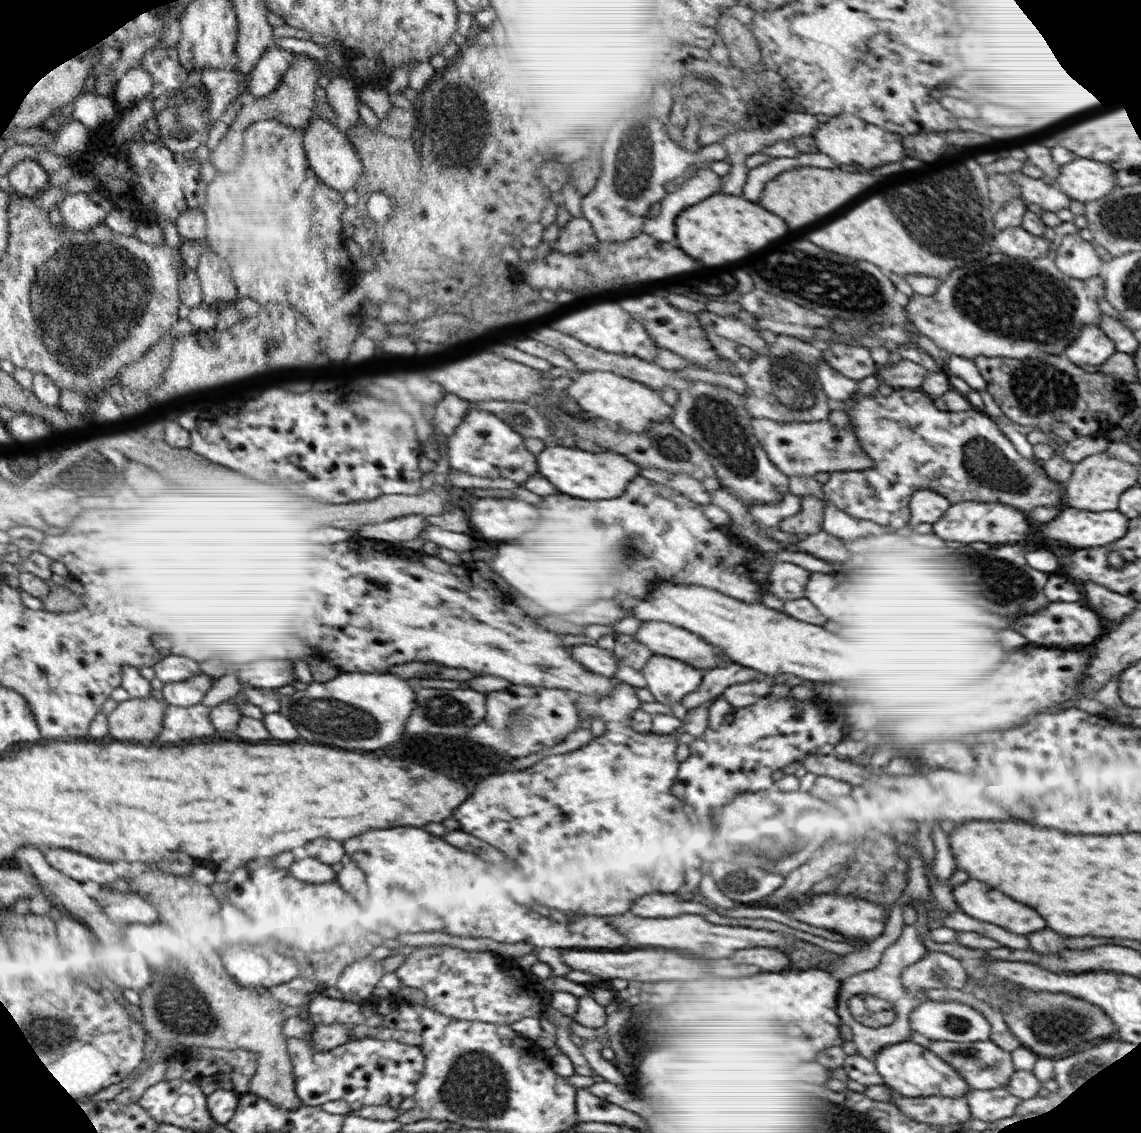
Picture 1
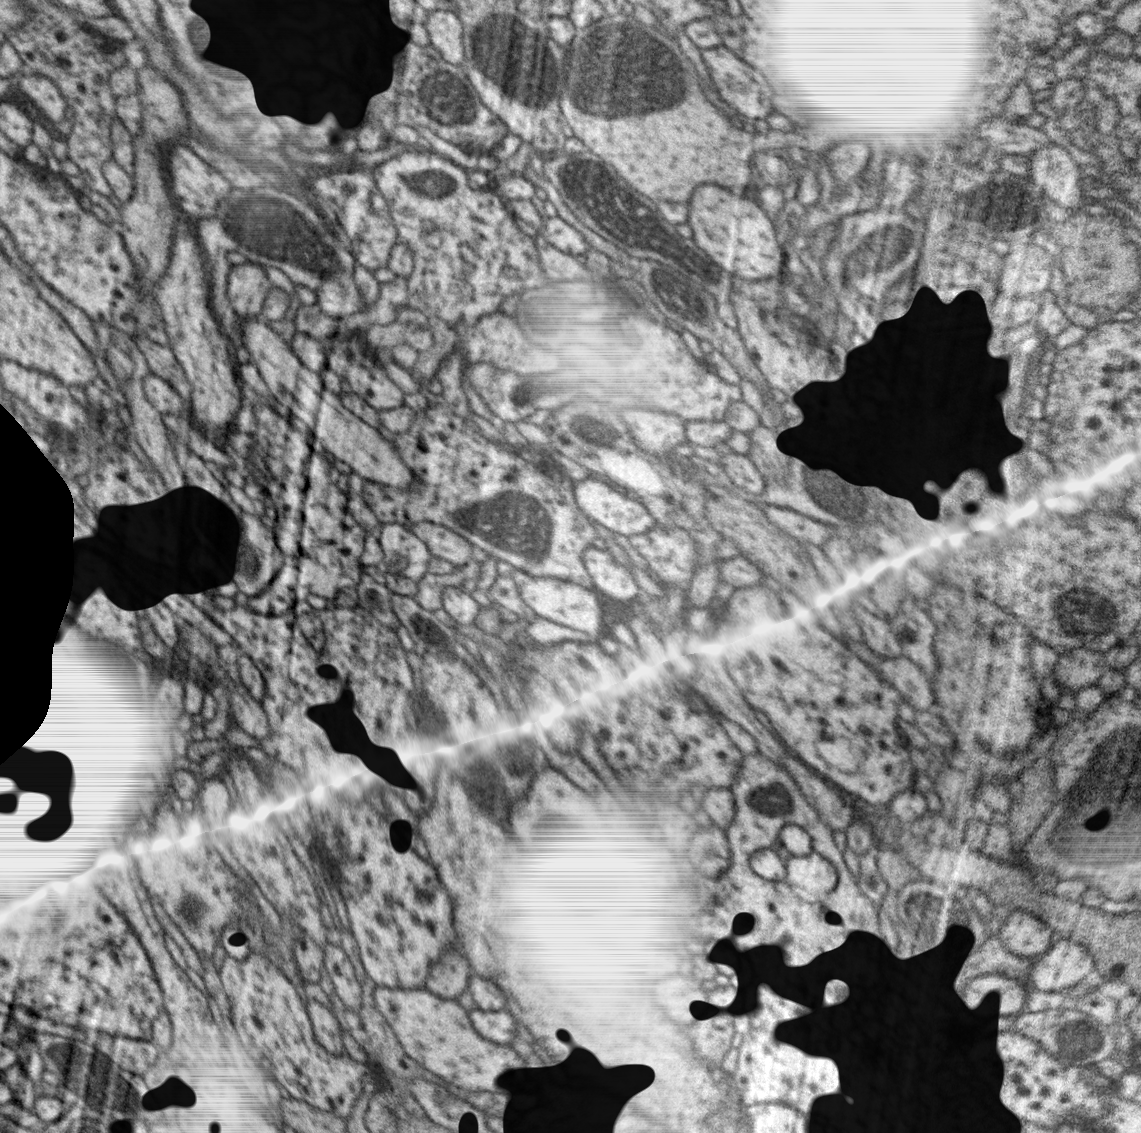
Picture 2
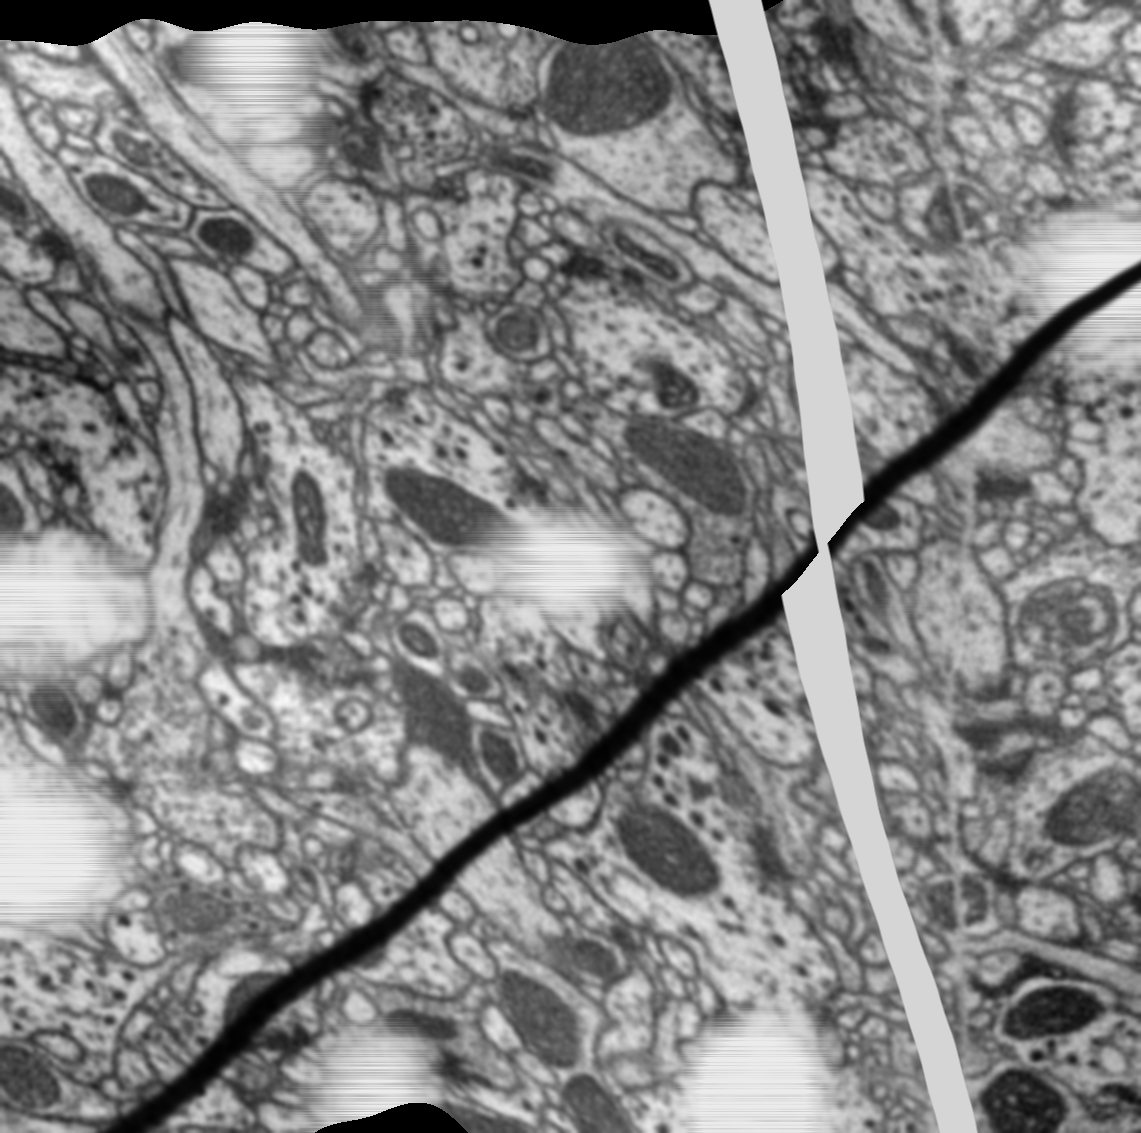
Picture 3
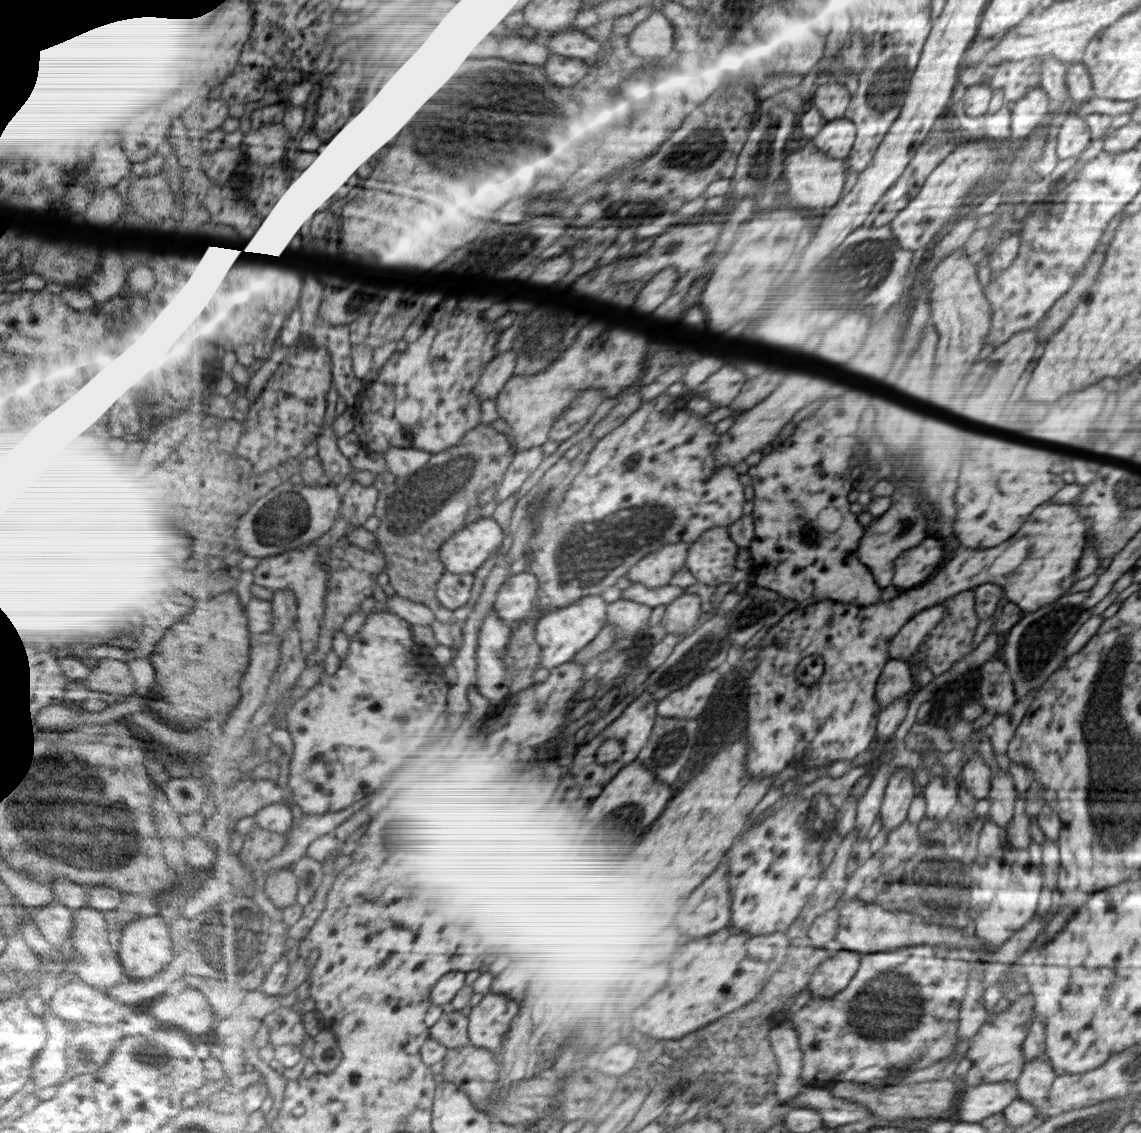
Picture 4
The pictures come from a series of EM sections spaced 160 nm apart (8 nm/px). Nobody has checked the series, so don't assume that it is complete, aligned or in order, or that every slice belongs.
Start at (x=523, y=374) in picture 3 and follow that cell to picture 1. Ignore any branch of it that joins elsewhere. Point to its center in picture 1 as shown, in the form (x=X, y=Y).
(x=803, y=449)

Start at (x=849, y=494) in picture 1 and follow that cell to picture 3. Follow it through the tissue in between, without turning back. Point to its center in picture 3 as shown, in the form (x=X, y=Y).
(x=469, y=259)

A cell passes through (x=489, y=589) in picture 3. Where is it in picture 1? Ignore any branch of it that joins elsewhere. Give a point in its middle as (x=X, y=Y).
(x=672, y=641)

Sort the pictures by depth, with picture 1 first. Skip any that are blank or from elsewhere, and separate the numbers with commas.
1, 2, 4, 3

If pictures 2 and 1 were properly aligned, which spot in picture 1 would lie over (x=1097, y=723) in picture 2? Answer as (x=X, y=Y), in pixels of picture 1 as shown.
(x=156, y=302)

